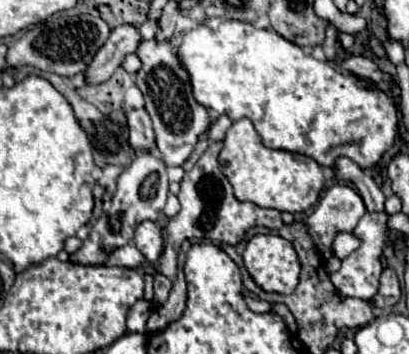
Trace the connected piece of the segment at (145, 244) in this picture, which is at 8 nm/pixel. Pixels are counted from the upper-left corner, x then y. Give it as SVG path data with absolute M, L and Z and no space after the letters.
M142 222L138 228L136 228L136 236L134 236L134 244L138 246L138 250L150 260L150 262L156 262L160 252L162 252L162 230L156 226L156 222Z

